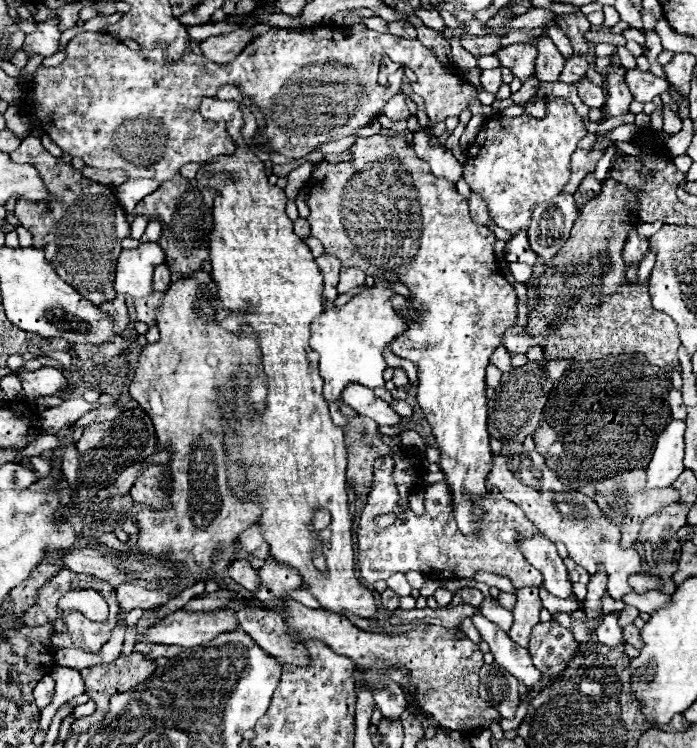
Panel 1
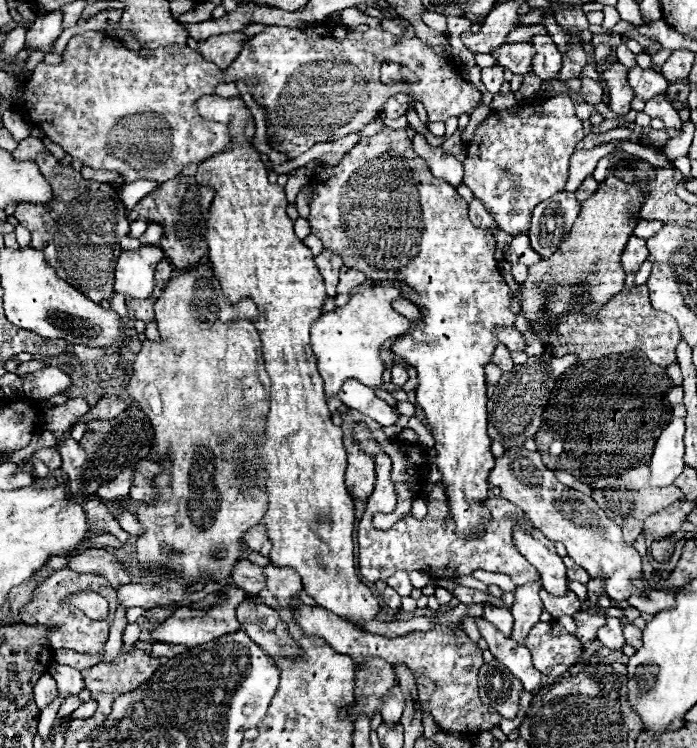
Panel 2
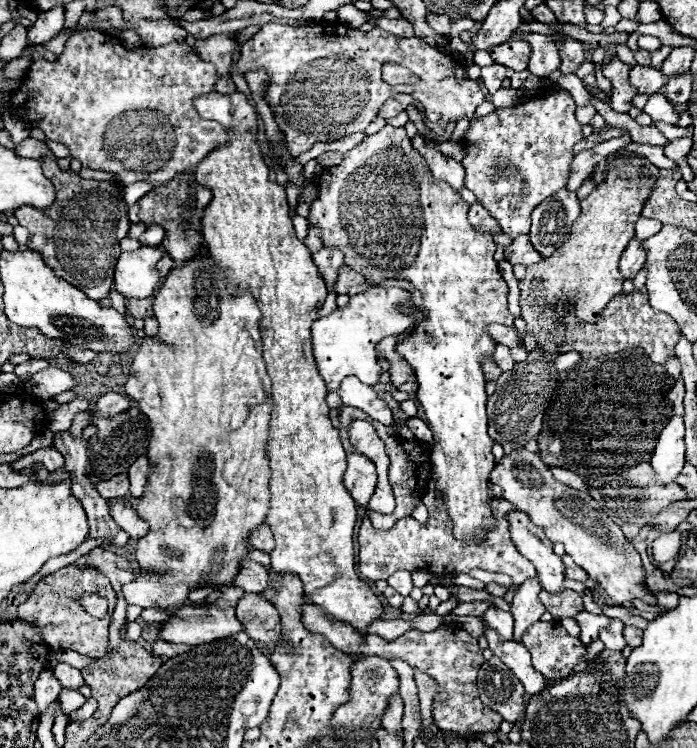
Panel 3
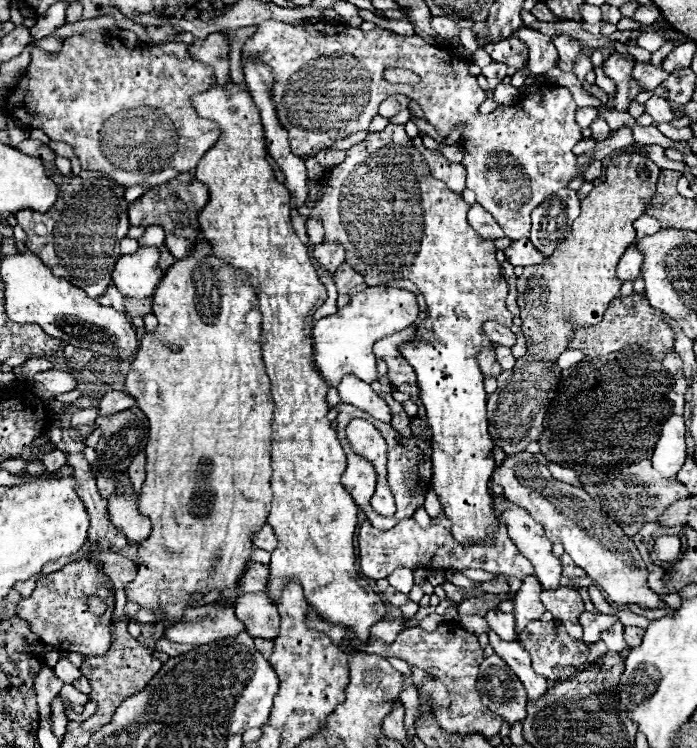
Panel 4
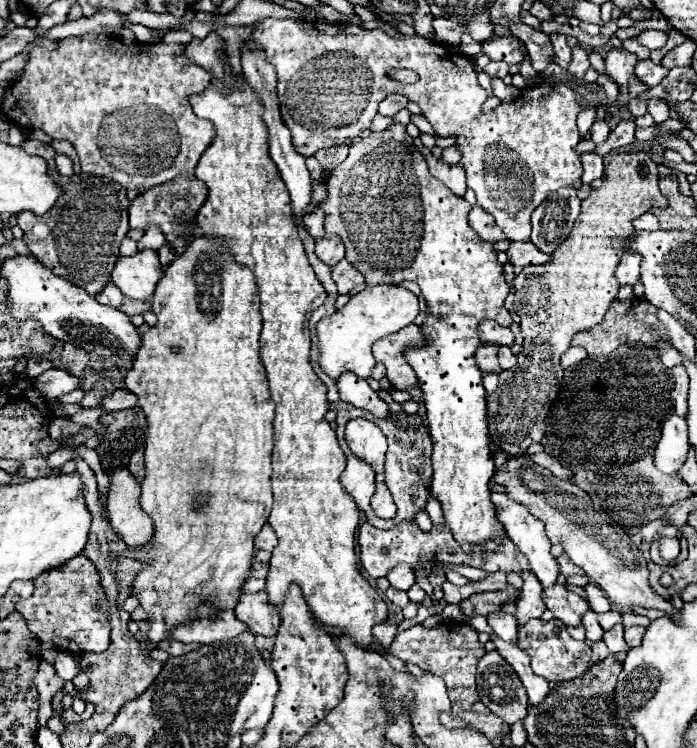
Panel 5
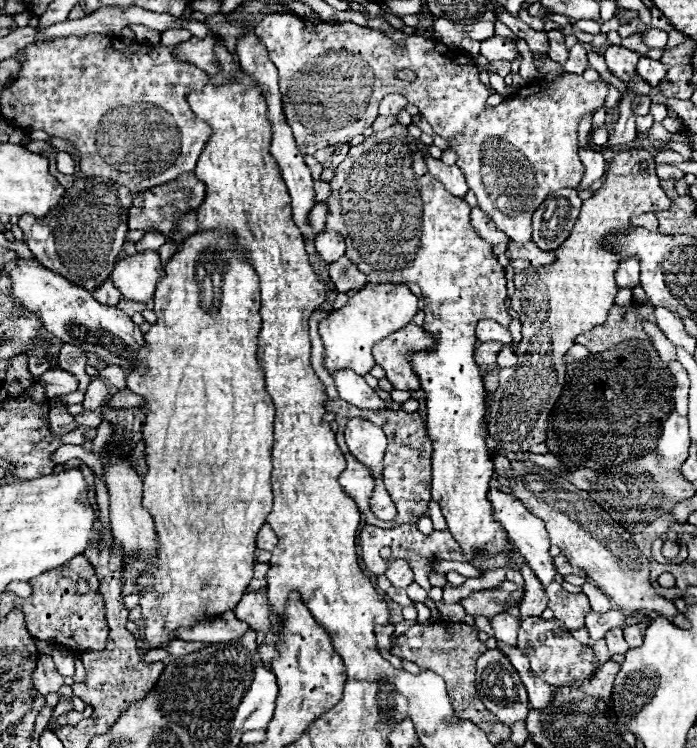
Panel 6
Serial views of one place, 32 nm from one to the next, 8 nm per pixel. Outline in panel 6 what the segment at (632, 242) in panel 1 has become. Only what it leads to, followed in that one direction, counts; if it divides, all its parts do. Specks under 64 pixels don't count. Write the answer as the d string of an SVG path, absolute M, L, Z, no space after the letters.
M622 258L616 270L616 284L618 288L634 288L636 284L640 284L638 258Z

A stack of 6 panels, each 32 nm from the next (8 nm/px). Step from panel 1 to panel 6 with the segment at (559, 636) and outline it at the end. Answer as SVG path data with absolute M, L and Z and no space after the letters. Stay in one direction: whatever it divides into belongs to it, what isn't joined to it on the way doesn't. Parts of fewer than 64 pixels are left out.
M528 618L524 624L520 624L518 630L518 648L530 658L532 672L546 680L552 688L562 688L568 684L580 684L590 678L596 662L594 662L594 652L590 646L578 642L576 638L570 636L566 626L558 622L556 618L552 620L542 620L542 618Z

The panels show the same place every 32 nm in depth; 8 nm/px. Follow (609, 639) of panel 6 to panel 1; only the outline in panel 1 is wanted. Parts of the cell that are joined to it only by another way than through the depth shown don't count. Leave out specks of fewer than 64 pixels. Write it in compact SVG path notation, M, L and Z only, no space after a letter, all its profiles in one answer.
M606 614L602 624L596 628L596 640L606 646L620 646L622 644L622 630L618 628L618 618Z

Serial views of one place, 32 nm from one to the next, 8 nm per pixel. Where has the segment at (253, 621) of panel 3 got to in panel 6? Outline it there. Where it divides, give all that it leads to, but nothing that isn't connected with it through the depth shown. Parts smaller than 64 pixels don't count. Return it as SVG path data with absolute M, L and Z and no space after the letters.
M266 588L258 592L248 592L242 596L242 600L236 604L234 614L246 622L254 632L268 634L274 624L278 624L278 616L272 614L268 598L266 598Z

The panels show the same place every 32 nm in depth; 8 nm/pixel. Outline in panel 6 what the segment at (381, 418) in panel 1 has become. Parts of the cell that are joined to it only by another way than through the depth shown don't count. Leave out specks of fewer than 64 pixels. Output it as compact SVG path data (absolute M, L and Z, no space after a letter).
M340 370L334 374L336 388L340 392L340 398L350 402L352 406L382 412L386 410L386 402L376 396L376 392L364 382L362 376L354 374L352 370Z

